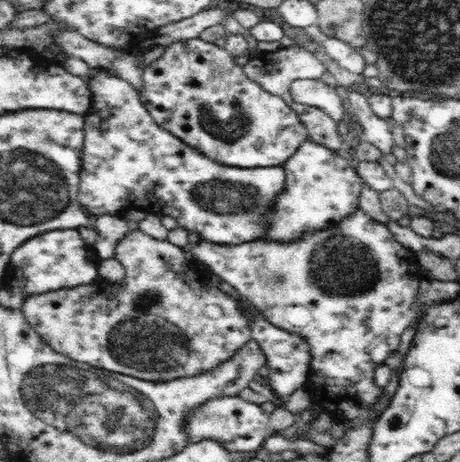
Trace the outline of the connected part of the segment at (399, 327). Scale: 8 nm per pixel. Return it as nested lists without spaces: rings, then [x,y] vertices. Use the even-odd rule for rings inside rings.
[[[359,206],[358,210],[354,210],[350,216],[346,216],[342,222],[334,224],[332,228],[316,230],[312,234],[306,234],[300,240],[294,240],[294,242],[268,242],[267,240],[257,239],[239,245],[225,245],[214,244],[213,242],[200,239],[196,244],[190,245],[189,250],[195,259],[199,260],[204,266],[207,266],[207,273],[212,273],[220,277],[224,282],[232,285],[240,293],[241,297],[246,298],[268,322],[280,327],[280,329],[292,331],[293,334],[299,334],[299,336],[302,336],[306,340],[307,345],[311,347],[313,359],[310,361],[310,372],[308,378],[306,378],[306,387],[310,391],[310,400],[312,402],[311,408],[318,408],[320,411],[324,410],[325,413],[330,413],[338,424],[349,421],[352,427],[347,428],[347,430],[358,428],[358,426],[362,426],[366,422],[377,421],[376,418],[373,418],[369,414],[373,405],[379,402],[384,392],[384,388],[376,386],[374,382],[376,367],[382,365],[392,353],[398,351],[402,334],[406,332],[406,328],[410,326],[417,328],[425,316],[428,306],[434,306],[427,305],[425,307],[417,302],[422,271],[416,259],[415,251],[400,244],[385,224],[376,222],[369,216],[366,216]]]

